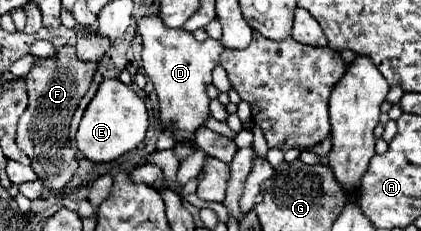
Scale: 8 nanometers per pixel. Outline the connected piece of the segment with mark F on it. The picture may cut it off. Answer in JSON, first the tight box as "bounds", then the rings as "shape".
{"bounds":[16,45,98,189],"shape":[[[60,45],[56,47],[56,55],[40,57],[24,77],[28,85],[28,107],[18,121],[16,145],[30,157],[32,169],[48,189],[62,189],[78,169],[76,153],[68,141],[68,127],[96,69],[98,63],[82,63],[78,59],[74,45]]]}

